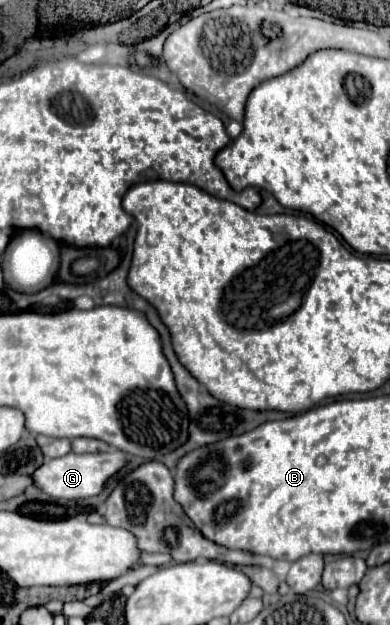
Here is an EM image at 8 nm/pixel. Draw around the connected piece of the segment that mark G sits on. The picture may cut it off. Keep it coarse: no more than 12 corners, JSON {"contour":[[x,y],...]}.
{"contour":[[123,451],[67,453],[33,471],[53,499],[97,495],[127,463]]}

